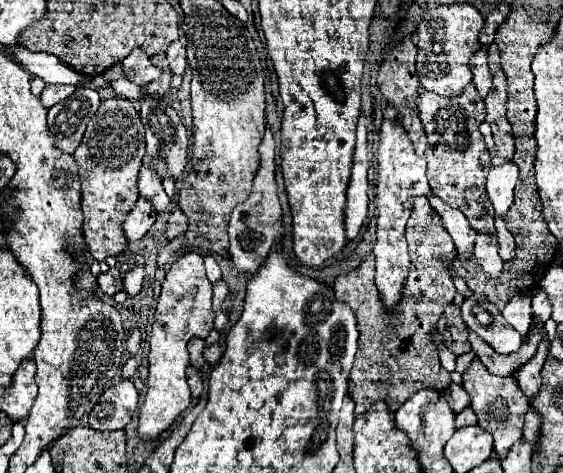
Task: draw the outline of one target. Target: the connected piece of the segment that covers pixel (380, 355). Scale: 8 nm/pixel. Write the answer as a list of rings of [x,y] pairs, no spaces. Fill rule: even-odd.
[[[426,197],[414,201],[405,237],[408,243],[412,265],[406,279],[402,301],[392,309],[382,309],[376,285],[374,285],[374,257],[368,255],[362,265],[334,281],[334,295],[338,301],[346,303],[358,321],[358,353],[350,373],[350,397],[356,403],[354,415],[364,415],[372,403],[384,401],[392,413],[396,413],[406,399],[422,389],[446,391],[452,383],[450,373],[440,365],[438,343],[432,339],[436,323],[444,313],[446,305],[452,303],[456,295],[454,281],[446,265],[452,265],[456,257],[454,243],[446,233],[442,219],[430,207]]]

